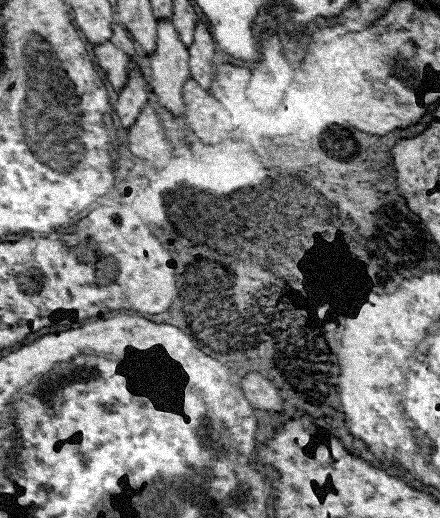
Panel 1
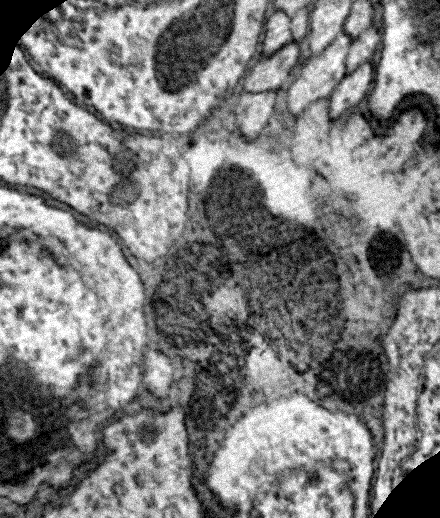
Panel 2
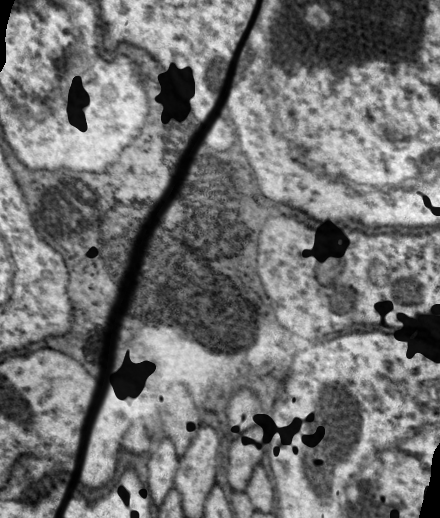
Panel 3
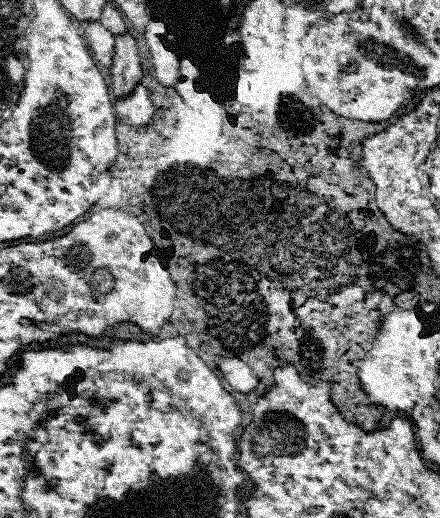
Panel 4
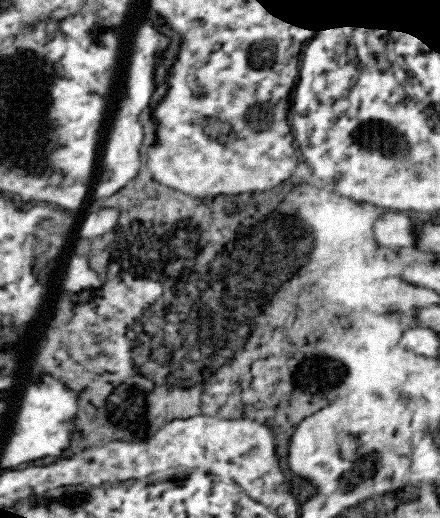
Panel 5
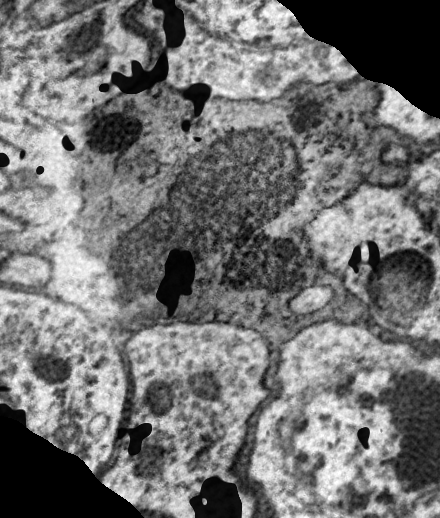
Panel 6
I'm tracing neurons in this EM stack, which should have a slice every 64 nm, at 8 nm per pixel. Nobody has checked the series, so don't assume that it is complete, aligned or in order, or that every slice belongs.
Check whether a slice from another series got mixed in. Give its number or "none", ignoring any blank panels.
none

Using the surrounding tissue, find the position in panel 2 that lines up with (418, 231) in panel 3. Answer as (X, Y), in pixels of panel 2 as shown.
(25, 191)

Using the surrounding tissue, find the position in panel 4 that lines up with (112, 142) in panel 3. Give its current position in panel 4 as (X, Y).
(372, 341)

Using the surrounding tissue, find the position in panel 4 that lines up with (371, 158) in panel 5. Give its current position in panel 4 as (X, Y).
(72, 143)

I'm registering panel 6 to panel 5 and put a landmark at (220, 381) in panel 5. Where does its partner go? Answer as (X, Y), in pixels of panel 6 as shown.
(213, 130)

